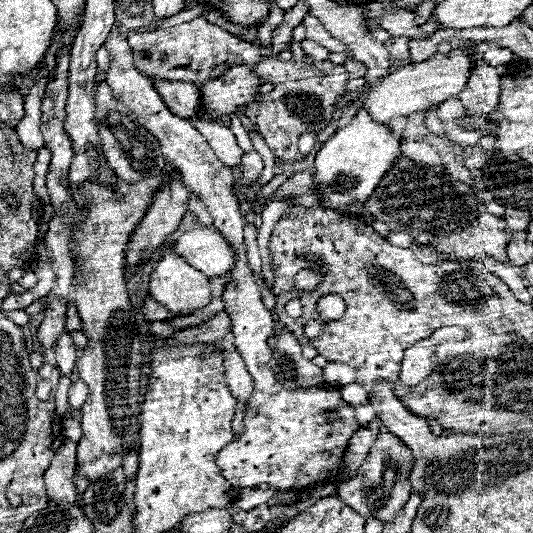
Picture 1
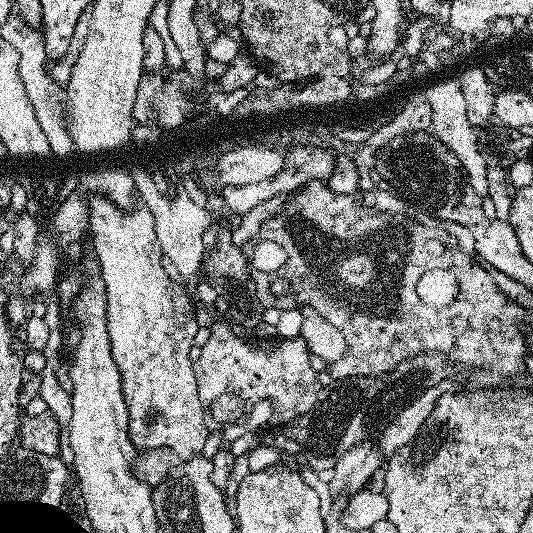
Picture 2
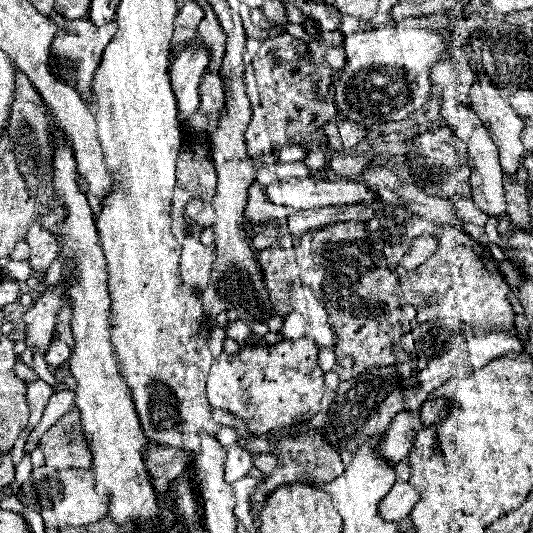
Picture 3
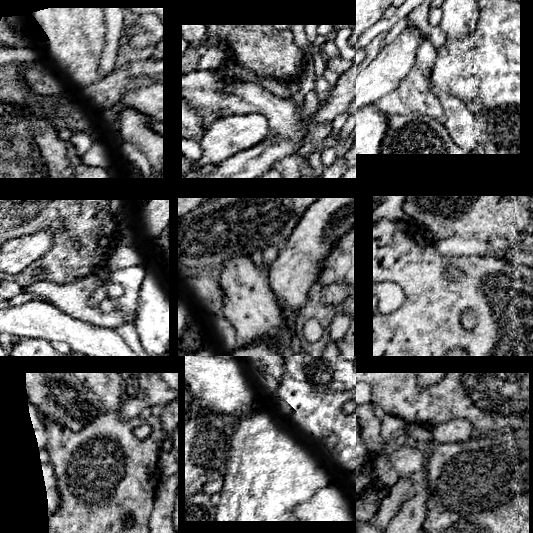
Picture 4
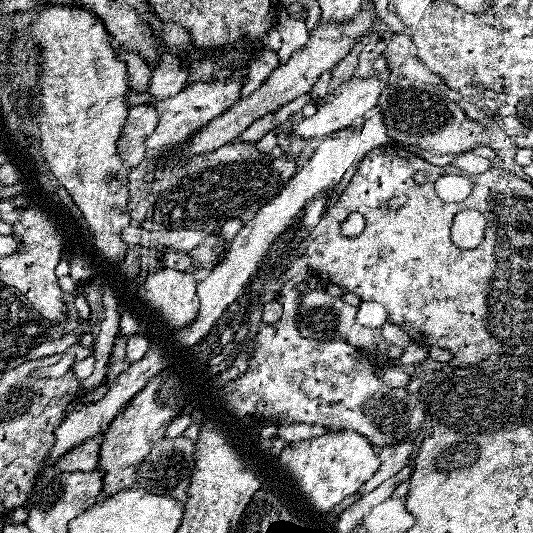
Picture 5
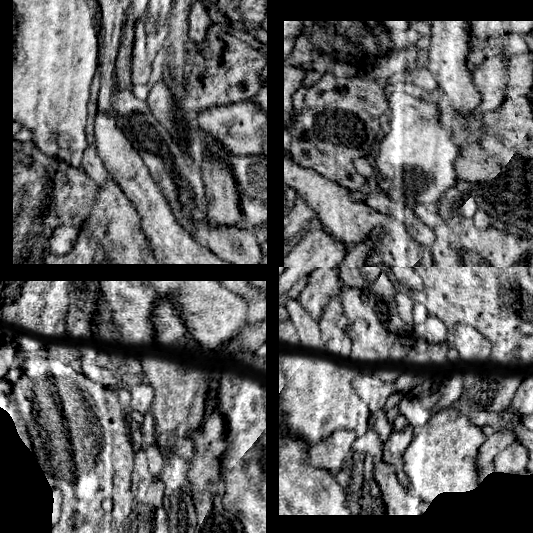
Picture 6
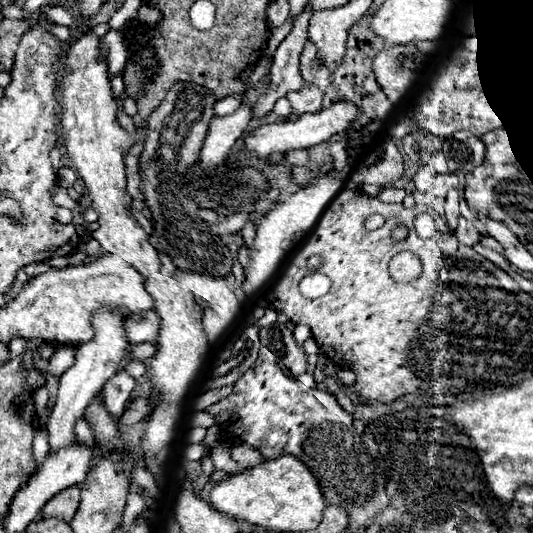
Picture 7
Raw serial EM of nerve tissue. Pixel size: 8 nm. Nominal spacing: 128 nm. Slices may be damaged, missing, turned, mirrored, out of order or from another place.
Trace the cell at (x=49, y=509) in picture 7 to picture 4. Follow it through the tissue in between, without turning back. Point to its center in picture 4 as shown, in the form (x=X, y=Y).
(x=161, y=528)

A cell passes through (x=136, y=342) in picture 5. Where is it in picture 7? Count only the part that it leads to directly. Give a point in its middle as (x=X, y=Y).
(x=118, y=394)

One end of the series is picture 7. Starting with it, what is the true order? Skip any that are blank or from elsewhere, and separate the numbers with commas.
7, 5, 4, 1, 6, 2, 3

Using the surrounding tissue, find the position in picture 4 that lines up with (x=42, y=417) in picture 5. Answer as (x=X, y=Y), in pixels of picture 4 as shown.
(x=121, y=493)

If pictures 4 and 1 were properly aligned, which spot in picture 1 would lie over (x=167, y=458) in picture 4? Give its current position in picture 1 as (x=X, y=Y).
(x=65, y=421)

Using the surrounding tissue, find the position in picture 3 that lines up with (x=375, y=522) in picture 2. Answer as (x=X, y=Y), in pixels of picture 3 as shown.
(x=393, y=524)

